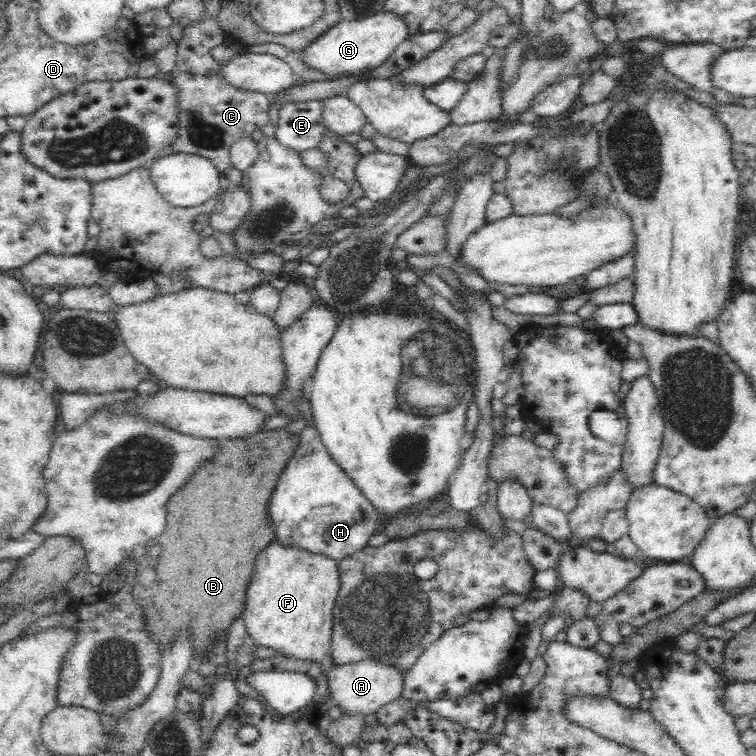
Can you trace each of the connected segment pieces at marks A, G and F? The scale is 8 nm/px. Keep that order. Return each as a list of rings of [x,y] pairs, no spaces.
[[[361,660],[357,663],[332,666],[327,672],[326,681],[328,681],[328,689],[330,689],[330,698],[333,705],[337,706],[342,714],[365,717],[368,714],[375,714],[381,706],[400,698],[404,673],[390,667],[390,665],[380,664],[378,661]]]
[[[384,10],[361,19],[338,21],[332,28],[322,32],[306,48],[297,51],[301,61],[309,69],[328,76],[354,74],[374,66],[380,66],[394,52],[394,48],[408,38],[406,21]]]
[[[278,540],[263,548],[255,560],[247,587],[243,620],[247,638],[254,646],[266,647],[274,654],[320,663],[330,652],[333,634],[333,606],[338,597],[340,580],[336,561],[324,555],[310,554],[300,547],[283,545]]]

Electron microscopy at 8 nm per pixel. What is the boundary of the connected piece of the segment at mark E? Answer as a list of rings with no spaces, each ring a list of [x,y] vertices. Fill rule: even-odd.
[[[321,100],[284,103],[279,108],[279,121],[277,141],[298,152],[314,148],[325,136]]]

